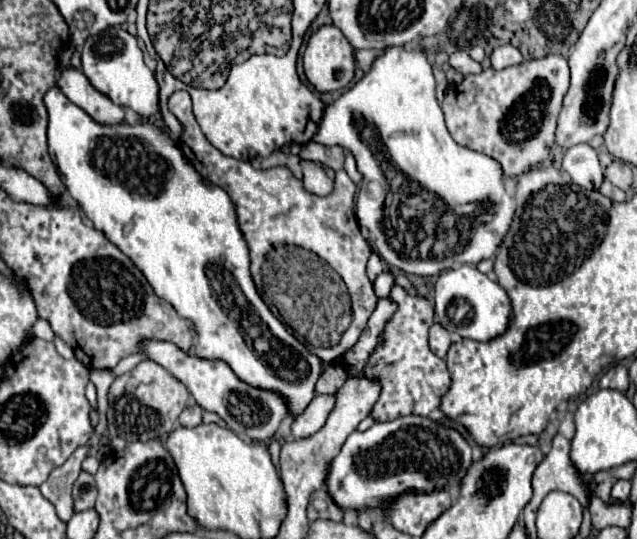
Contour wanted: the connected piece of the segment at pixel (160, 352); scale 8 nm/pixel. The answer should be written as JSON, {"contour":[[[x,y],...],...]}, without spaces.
{"contour":[[[146,340],[142,342],[142,350],[144,354],[158,362],[160,366],[164,366],[166,370],[170,370],[180,382],[186,384],[186,388],[190,390],[190,394],[194,396],[194,400],[208,412],[218,414],[226,426],[234,432],[244,432],[248,438],[252,440],[270,440],[274,436],[274,432],[278,430],[280,422],[286,418],[288,410],[284,400],[278,394],[270,394],[266,390],[258,390],[252,388],[248,384],[244,384],[226,362],[222,360],[202,360],[196,356],[188,356],[182,350],[178,350],[178,346],[170,344],[170,342],[154,342],[154,340]]]}

